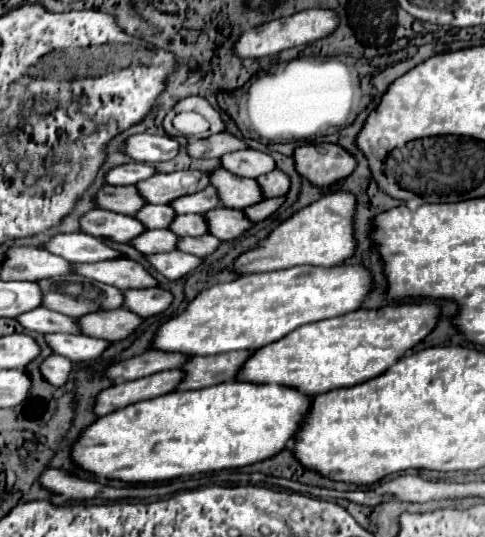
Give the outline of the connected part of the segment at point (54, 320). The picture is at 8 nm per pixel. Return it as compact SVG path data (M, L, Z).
M42 306L16 316L16 320L22 328L26 328L30 332L38 332L38 334L50 334L50 332L78 334L74 318L54 312L54 310L48 310L48 308L42 308Z

